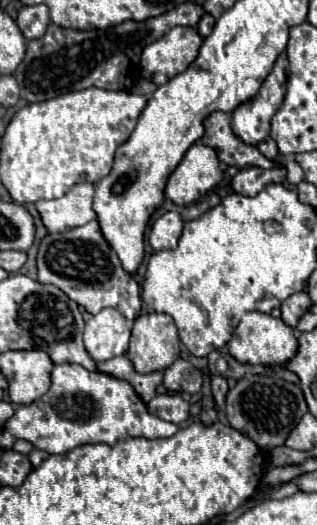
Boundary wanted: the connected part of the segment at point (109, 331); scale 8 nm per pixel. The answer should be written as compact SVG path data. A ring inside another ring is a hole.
M102 309L84 329L84 347L96 363L124 355L128 351L130 329L126 319L116 309Z

